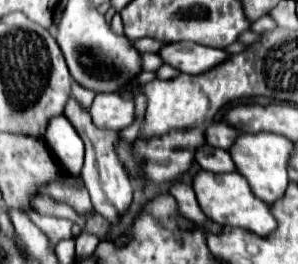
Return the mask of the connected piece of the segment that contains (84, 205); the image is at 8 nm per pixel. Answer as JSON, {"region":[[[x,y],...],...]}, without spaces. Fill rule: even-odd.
{"region":[[[51,183],[49,187],[43,189],[45,195],[51,195],[59,201],[65,201],[67,205],[71,205],[77,213],[83,213],[83,211],[91,211],[91,201],[89,201],[89,193],[85,187],[79,187],[79,185],[73,185],[73,183]]]}

